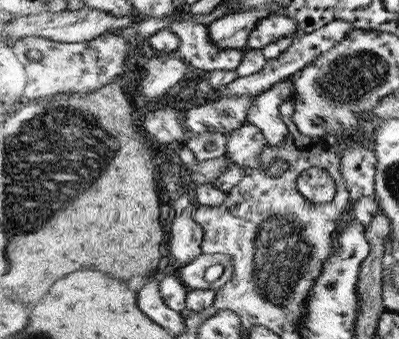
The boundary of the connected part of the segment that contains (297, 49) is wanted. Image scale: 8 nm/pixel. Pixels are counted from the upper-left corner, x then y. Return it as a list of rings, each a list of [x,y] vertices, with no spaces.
[[[339,19],[339,21],[333,21],[332,24],[325,25],[324,28],[316,29],[311,33],[301,33],[300,36],[295,38],[291,47],[288,47],[279,57],[268,59],[265,67],[259,71],[259,73],[247,77],[239,77],[227,87],[220,87],[220,89],[215,88],[215,99],[212,101],[222,100],[223,98],[236,95],[257,97],[261,92],[271,88],[272,85],[275,85],[278,81],[283,81],[285,78],[299,72],[300,69],[307,67],[312,61],[315,61],[317,57],[321,56],[322,53],[328,52],[331,48],[336,47],[353,28],[353,25],[349,25],[347,21]]]

